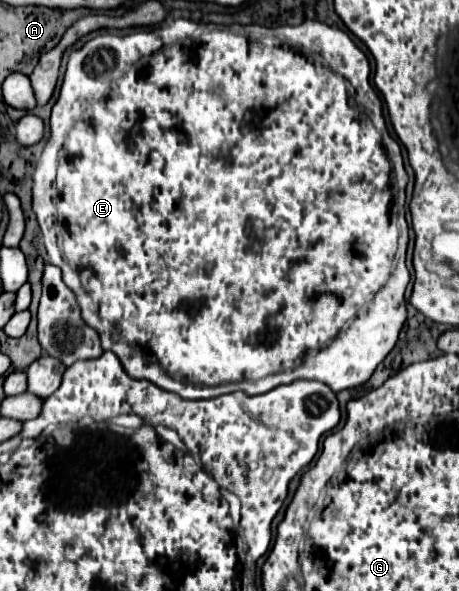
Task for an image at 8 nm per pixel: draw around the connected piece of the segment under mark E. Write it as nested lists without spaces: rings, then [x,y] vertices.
[[[178,19],[178,21],[166,23],[166,25],[148,29],[148,31],[134,31],[134,33],[128,33],[128,35],[122,35],[122,37],[110,35],[110,33],[96,35],[94,39],[86,41],[86,45],[82,49],[76,49],[76,51],[70,53],[64,83],[62,83],[60,95],[58,95],[58,101],[52,107],[50,139],[46,141],[42,157],[40,157],[40,161],[36,165],[36,171],[34,171],[32,209],[38,217],[38,223],[40,223],[40,229],[42,229],[42,235],[44,235],[47,260],[50,261],[50,264],[61,269],[64,283],[76,293],[76,299],[80,303],[84,321],[100,333],[102,347],[116,353],[116,357],[120,359],[120,363],[124,365],[124,369],[130,377],[148,379],[154,385],[158,385],[160,389],[176,393],[182,399],[212,399],[212,397],[220,397],[220,395],[234,393],[234,391],[244,391],[248,395],[260,395],[260,393],[266,393],[266,391],[270,391],[278,385],[292,383],[296,379],[316,379],[316,381],[326,383],[334,393],[338,393],[342,389],[350,389],[350,387],[358,387],[358,385],[366,383],[370,379],[370,375],[374,373],[374,369],[394,349],[394,345],[398,341],[398,333],[400,333],[400,329],[406,321],[404,289],[410,281],[410,273],[406,266],[409,229],[405,218],[408,175],[402,167],[402,157],[390,157],[388,159],[386,150],[401,150],[401,145],[386,129],[386,121],[382,117],[382,101],[380,101],[378,93],[374,91],[375,88],[371,85],[370,74],[368,57],[354,45],[354,41],[344,31],[340,31],[336,27],[330,27],[326,23],[320,23],[320,21],[306,21],[306,23],[296,25],[296,27],[290,27],[290,25],[280,27],[278,37],[248,39],[248,37],[238,35],[238,33],[212,31],[206,25],[198,25],[194,21]]]

